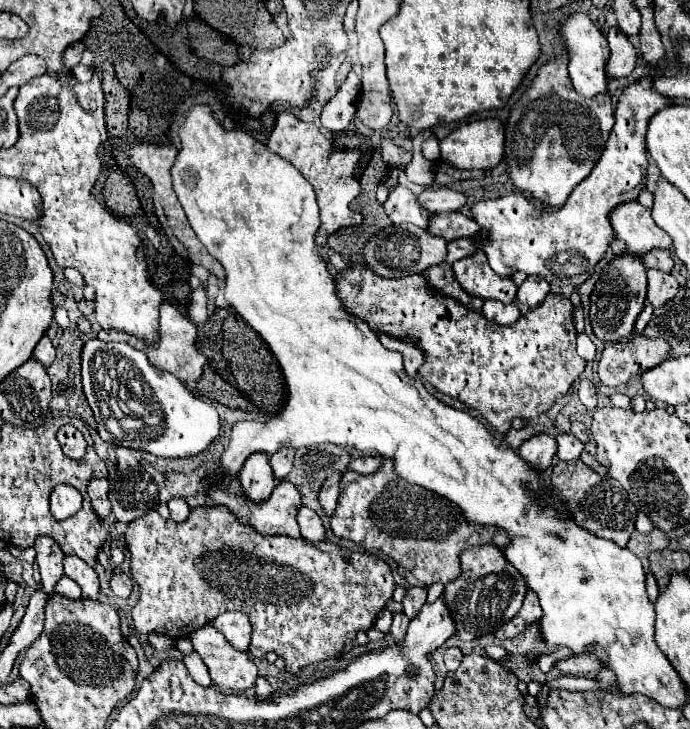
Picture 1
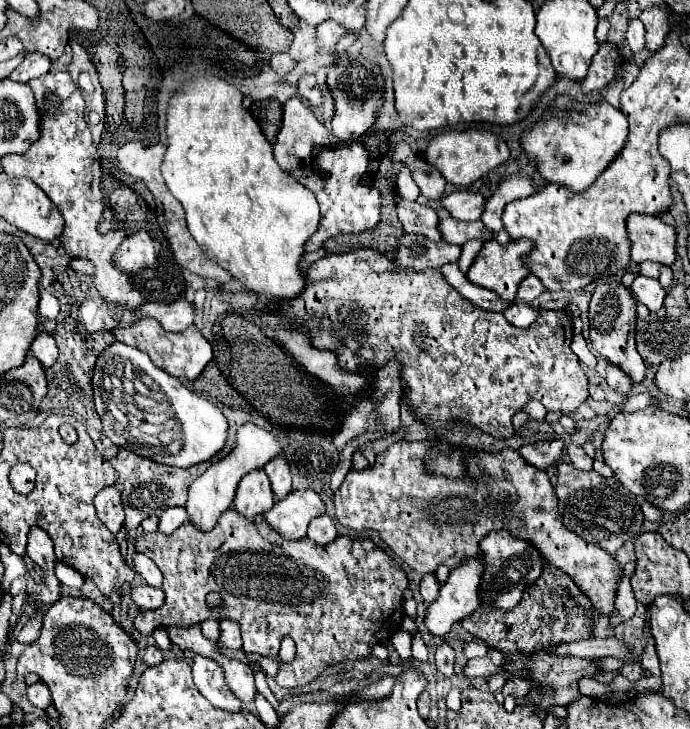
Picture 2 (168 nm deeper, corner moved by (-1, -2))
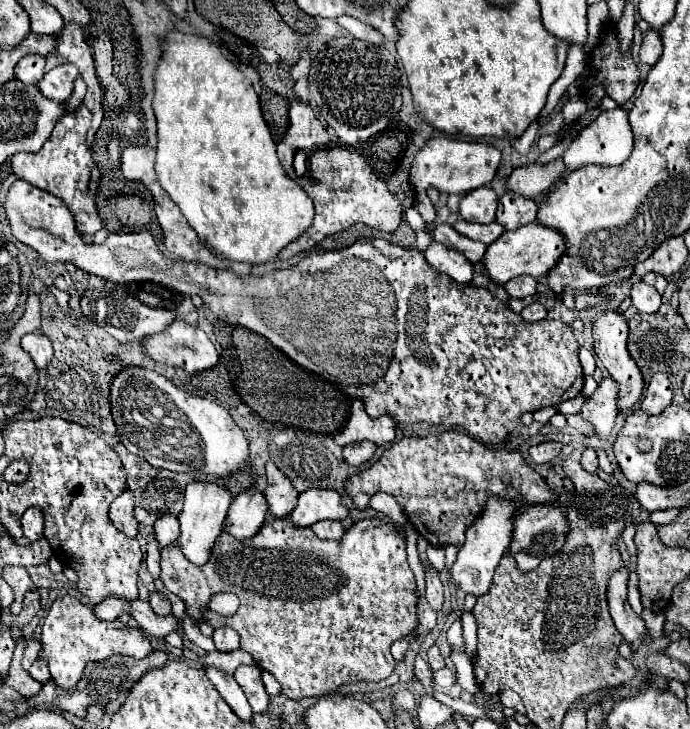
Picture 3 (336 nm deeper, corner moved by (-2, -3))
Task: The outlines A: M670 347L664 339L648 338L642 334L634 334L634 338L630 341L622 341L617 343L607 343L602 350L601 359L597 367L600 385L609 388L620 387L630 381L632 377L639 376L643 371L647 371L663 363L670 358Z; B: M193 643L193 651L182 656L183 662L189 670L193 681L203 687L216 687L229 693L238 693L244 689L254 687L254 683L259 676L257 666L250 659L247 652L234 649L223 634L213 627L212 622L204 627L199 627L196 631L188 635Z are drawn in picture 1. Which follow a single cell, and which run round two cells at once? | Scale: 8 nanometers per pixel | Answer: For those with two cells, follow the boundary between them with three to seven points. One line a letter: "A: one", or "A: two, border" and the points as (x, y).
A: one
B: two, border (193, 652), (207, 667), (213, 685)

